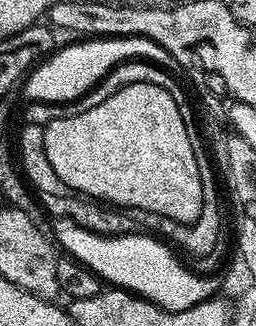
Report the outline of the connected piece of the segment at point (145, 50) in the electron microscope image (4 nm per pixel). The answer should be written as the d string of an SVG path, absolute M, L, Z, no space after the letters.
M114 37L111 39L84 39L80 45L68 45L65 49L57 48L47 59L41 60L27 74L26 80L23 82L22 90L29 102L41 101L46 104L66 104L69 101L76 101L85 93L90 92L100 81L112 77L118 67L127 65L137 65L144 61L151 62L153 65L159 66L165 71L173 68L174 62L168 56L168 52L162 46L156 44L155 41L147 41L144 37Z

